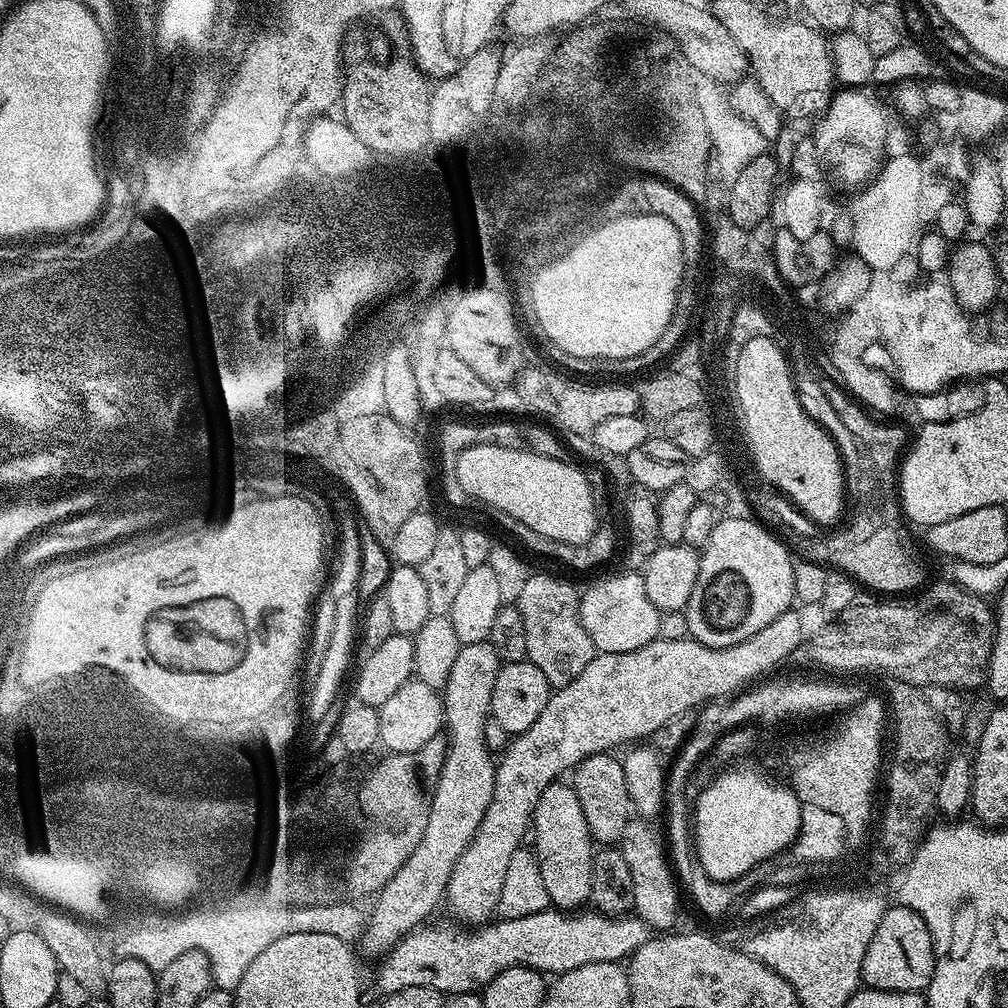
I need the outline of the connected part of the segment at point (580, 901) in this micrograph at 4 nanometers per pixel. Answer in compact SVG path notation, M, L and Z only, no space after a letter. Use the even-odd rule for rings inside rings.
M557 782L548 784L546 790L536 803L532 811L531 831L536 832L536 861L538 870L542 870L542 883L546 885L549 901L560 910L580 910L591 901L590 878L592 877L592 857L594 855L594 841L590 830L586 826L586 814L582 810L582 802L578 802L578 794L572 789L571 783Z

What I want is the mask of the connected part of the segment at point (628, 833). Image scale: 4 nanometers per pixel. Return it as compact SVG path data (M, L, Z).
M644 818L629 819L624 836L620 839L619 849L626 858L626 866L630 866L630 878L634 878L634 912L649 929L668 930L676 920L676 911L680 908L678 880L674 875L673 865L666 855L666 844L651 828Z

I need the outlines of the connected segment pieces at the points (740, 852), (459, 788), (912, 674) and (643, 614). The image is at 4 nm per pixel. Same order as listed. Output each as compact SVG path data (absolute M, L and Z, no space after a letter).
M742 770L741 772L732 772L731 778L725 772L721 771L716 774L716 777L709 782L704 788L704 793L694 802L694 847L697 858L702 862L702 866L706 870L706 874L715 880L736 880L739 876L745 876L751 868L758 866L763 860L769 860L771 856L779 856L791 845L795 840L798 830L800 829L800 810L802 807L802 800L799 795L793 790L786 790L785 788L772 788L775 784L773 779L765 779L759 777L756 772L749 770Z
M488 640L461 644L458 658L454 658L450 678L442 689L448 753L442 762L436 789L432 791L428 825L420 845L375 897L372 916L370 912L364 934L358 941L368 956L383 957L407 932L421 927L431 917L428 915L442 904L455 863L470 846L490 806L497 761L488 747L486 733L492 711L494 678L498 678L501 663L500 653Z
M807 560L797 561L793 568L793 605L780 615L794 616L799 624L793 661L846 674L840 676L884 672L909 687L967 692L985 683L995 640L995 613L981 595L944 580L915 594L878 602L839 569Z
M620 570L617 576L608 576L605 580L590 585L588 589L583 589L580 597L580 617L597 653L622 654L636 652L659 637L662 613L654 606L654 602L650 602L643 575L640 572Z

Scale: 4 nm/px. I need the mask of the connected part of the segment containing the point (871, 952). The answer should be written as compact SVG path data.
M903 906L885 907L884 917L870 938L866 958L860 971L863 983L879 992L923 993L930 986L936 955L932 949L932 935L924 919L914 910Z

